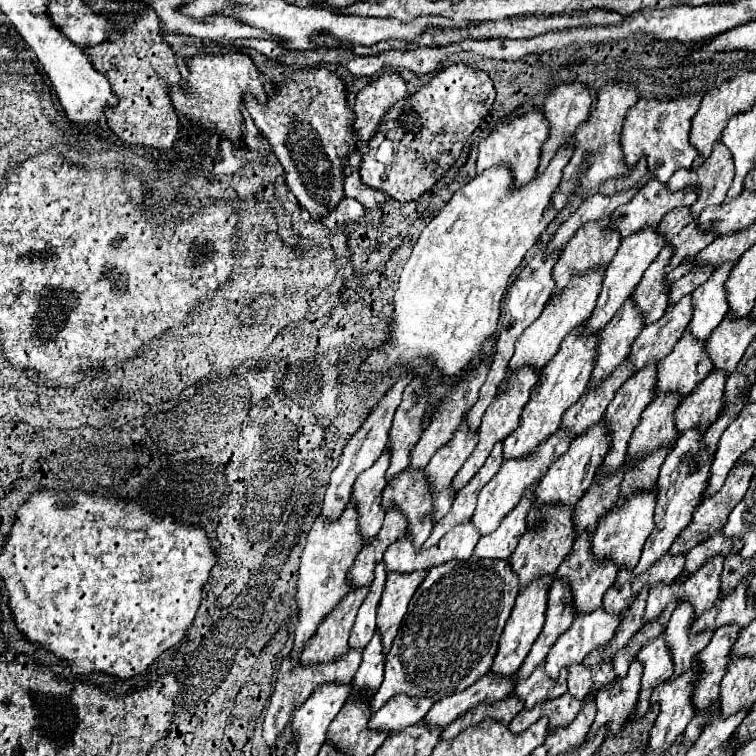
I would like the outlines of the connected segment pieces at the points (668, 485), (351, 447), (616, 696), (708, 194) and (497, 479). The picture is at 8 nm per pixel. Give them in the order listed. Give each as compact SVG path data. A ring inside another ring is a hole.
M687 430L679 436L675 448L669 452L669 456L665 458L665 462L661 466L661 474L657 480L657 484L661 484L661 496L657 496L655 530L651 532L651 536L645 542L641 560L633 570L635 574L645 572L645 568L649 568L649 564L655 564L657 560L661 560L661 556L667 554L667 550L671 548L673 540L681 534L681 530L687 528L691 514L693 514L695 506L699 504L699 496L707 486L711 462L713 462L713 458L707 456L707 452L701 444L701 434L697 430ZM693 462L699 462L699 464L693 464Z
M411 376L407 378L399 378L397 384L387 392L387 396L379 402L379 406L367 416L367 420L363 422L363 426L353 434L353 438L347 442L343 454L341 454L341 460L337 464L337 468L331 472L331 480L329 480L329 486L327 486L327 492L325 492L325 500L323 500L323 508L321 508L321 514L319 518L327 518L327 520L339 520L341 512L345 510L345 506L349 504L349 496L351 496L351 486L353 486L353 480L365 470L365 468L371 468L373 462L383 454L385 446L387 446L387 432L391 428L391 422L393 422L393 414L397 410L397 406L401 404L401 394L403 394L403 388L409 384Z
M633 660L627 676L623 680L617 678L613 684L609 684L597 692L597 696L595 696L597 716L595 716L595 722L591 724L587 740L593 740L593 736L601 728L607 728L609 736L617 736L617 732L621 732L625 720L629 720L629 716L637 704L637 696L639 696L639 688L641 688L639 686L641 674L643 674L643 666L637 660Z
M719 142L713 154L699 170L677 170L667 182L669 192L681 188L697 188L697 202L691 206L691 214L699 216L709 206L719 206L725 200L729 184L733 180L733 158L731 152Z
M557 430L555 436L551 436L547 442L543 442L533 456L527 456L521 460L505 460L501 464L497 474L479 492L477 508L475 508L475 514L471 520L475 524L475 528L481 532L481 536L495 532L495 528L501 524L501 520L521 502L521 496L525 496L525 490L529 490L533 484L541 482L541 476L545 476L545 472L551 468L553 460L557 460L559 456L563 456L569 450L569 444L571 444L569 434L563 430Z

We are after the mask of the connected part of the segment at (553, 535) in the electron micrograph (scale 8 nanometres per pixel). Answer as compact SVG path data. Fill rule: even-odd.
M557 506L557 508L547 508L547 510L543 512L543 524L541 524L541 528L537 528L537 532L527 532L527 534L521 536L517 550L513 552L513 556L511 556L511 560L509 560L513 572L519 576L519 588L529 586L529 584L537 582L537 580L543 578L543 576L553 578L553 574L557 572L559 564L561 564L561 562L565 560L565 556L569 554L569 548L573 546L573 540L575 540L571 516L573 516L573 512L571 512L569 508L565 508L565 506L563 506L563 508L561 508L561 506ZM557 516L561 516L561 518L559 518L559 522L561 522L561 528L559 528L561 534L557 534Z

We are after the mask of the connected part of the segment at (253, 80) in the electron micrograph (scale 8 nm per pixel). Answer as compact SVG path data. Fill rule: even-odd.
M229 50L223 54L195 54L191 64L187 64L187 86L171 88L171 102L181 116L197 116L201 124L213 124L221 132L221 140L229 140L235 148L243 148L245 120L243 120L243 100L247 94L255 96L259 102L267 102L259 70L247 54Z

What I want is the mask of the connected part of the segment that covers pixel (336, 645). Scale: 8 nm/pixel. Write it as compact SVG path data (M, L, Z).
M357 588L351 590L341 604L319 624L317 634L313 640L307 642L303 654L301 654L301 666L317 666L317 664L329 664L345 654L347 640L351 626L355 622L357 610L363 604L363 598L367 596L369 588Z

